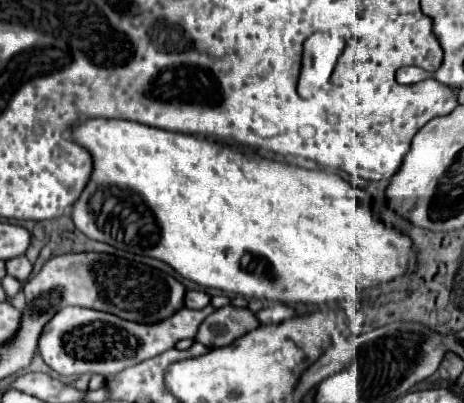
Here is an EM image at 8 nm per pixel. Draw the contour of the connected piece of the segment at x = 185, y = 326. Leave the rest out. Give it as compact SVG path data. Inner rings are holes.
M207 305L205 309L199 309L199 311L183 307L169 319L143 325L143 323L125 321L117 315L95 311L95 309L65 307L57 311L55 317L43 327L39 337L39 353L43 361L59 375L99 373L103 377L109 377L145 359L161 355L163 351L175 347L175 343L181 339L193 339L197 333L197 327L213 311L215 311L213 305Z

